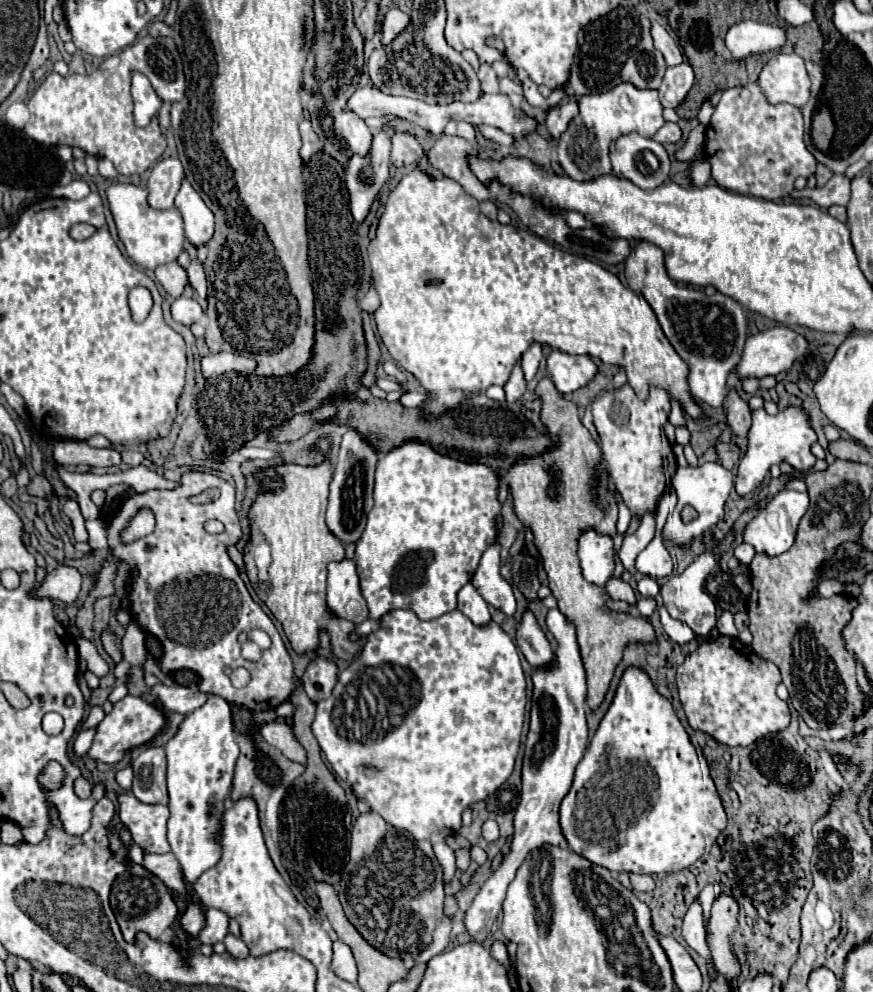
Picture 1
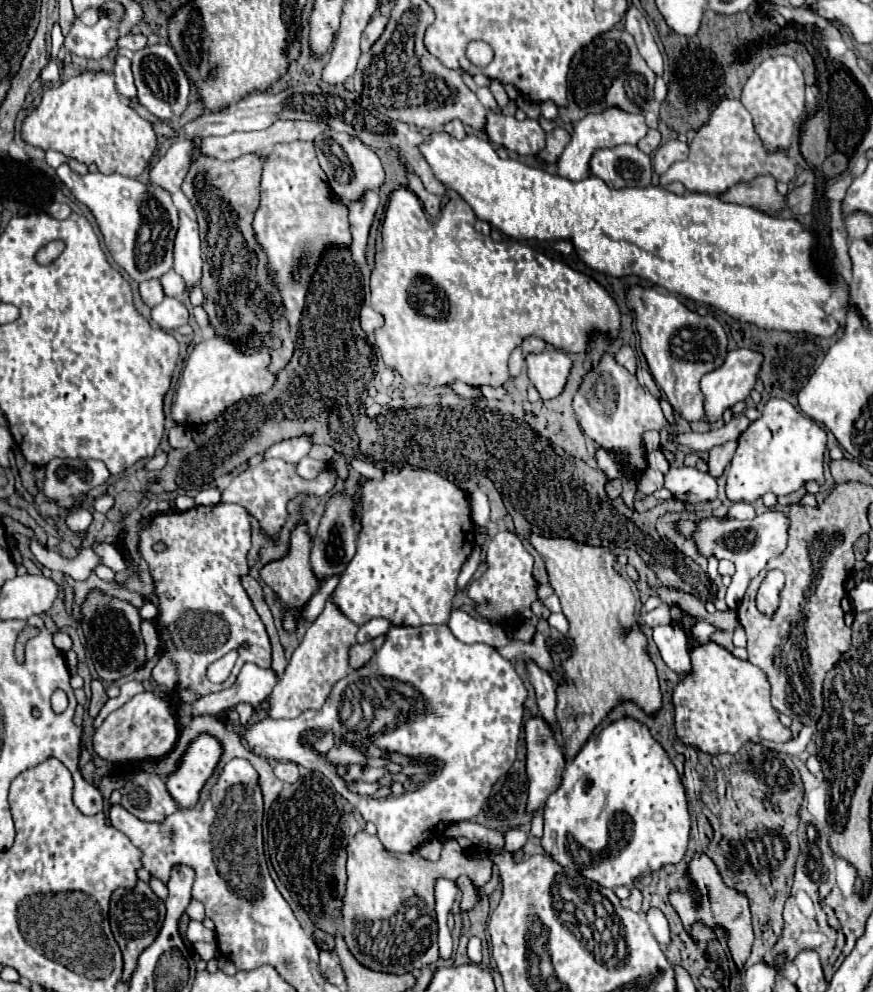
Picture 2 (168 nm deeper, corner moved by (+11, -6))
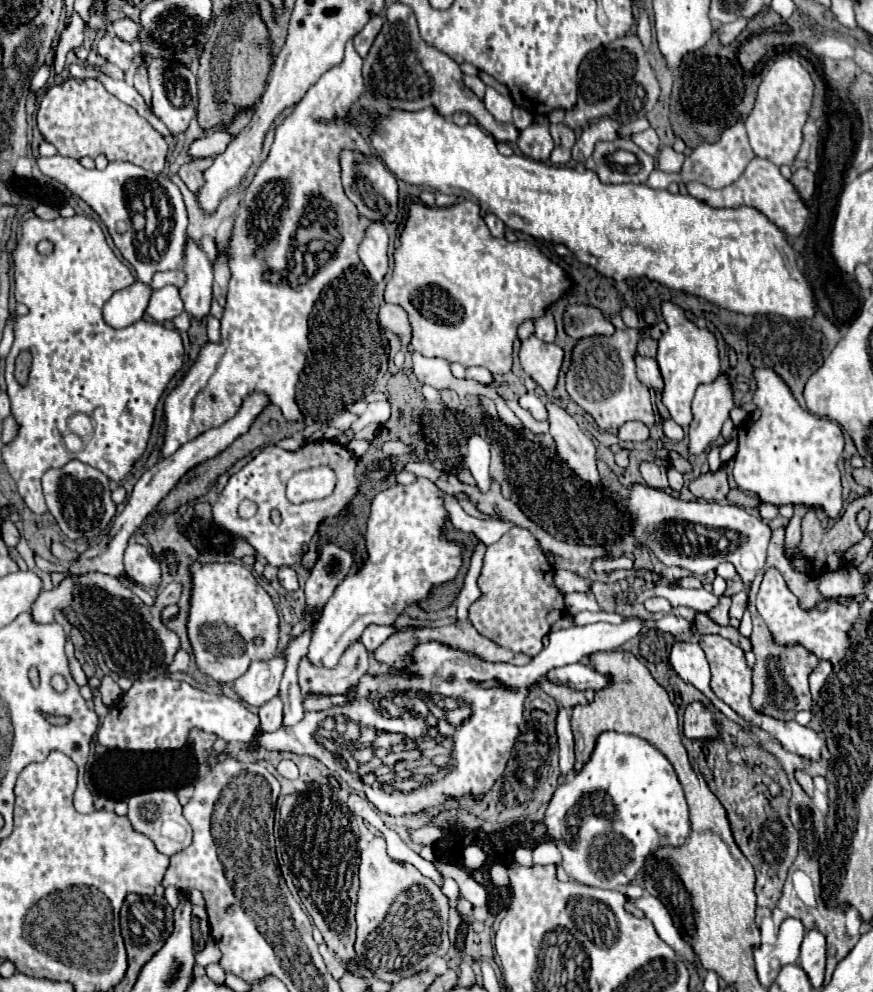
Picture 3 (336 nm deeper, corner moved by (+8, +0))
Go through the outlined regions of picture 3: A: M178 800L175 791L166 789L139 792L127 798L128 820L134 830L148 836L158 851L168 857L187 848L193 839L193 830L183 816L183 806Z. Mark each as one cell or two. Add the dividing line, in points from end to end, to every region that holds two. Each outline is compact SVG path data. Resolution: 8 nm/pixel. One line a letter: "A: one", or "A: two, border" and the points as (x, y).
A: one

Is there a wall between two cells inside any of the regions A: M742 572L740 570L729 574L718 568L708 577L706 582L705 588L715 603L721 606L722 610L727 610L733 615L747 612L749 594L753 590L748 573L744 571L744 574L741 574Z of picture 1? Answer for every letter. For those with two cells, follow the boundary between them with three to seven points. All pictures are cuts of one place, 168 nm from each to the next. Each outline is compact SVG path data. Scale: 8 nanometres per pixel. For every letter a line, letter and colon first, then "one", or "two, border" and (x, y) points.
A: two, border (732, 574), (730, 576), (731, 581), (748, 597)

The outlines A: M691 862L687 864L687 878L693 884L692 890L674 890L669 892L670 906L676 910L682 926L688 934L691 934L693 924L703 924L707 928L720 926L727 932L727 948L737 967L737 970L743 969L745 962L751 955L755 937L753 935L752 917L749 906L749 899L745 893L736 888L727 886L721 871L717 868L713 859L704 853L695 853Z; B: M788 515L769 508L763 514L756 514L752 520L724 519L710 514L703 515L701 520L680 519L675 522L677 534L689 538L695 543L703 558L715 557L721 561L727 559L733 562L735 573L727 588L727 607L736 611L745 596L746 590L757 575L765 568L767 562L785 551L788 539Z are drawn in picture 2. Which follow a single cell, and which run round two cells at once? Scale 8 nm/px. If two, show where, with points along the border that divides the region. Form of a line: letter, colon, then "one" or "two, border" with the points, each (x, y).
A: one
B: one

